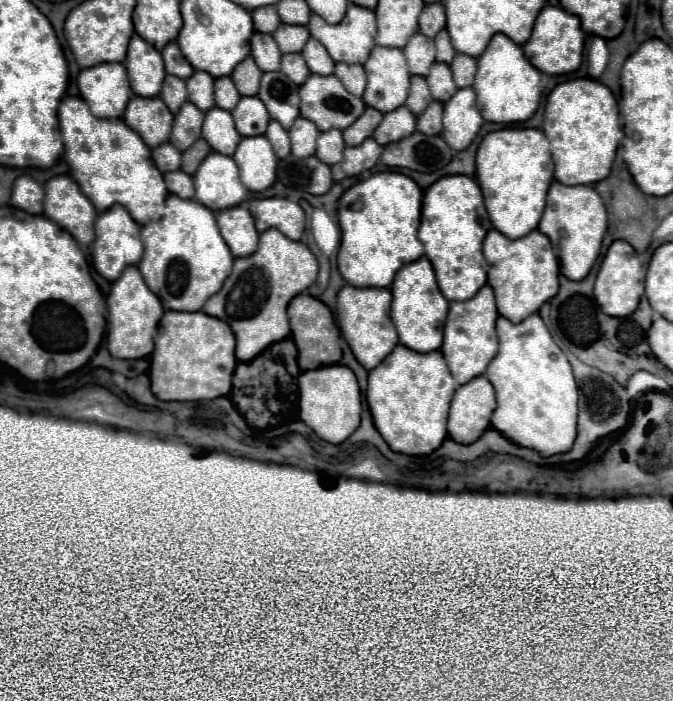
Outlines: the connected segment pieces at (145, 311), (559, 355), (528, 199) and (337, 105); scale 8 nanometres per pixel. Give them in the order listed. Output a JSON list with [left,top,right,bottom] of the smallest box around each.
[[106,266,164,358],[484,314,578,456],[476,128,554,238],[300,74,366,132]]

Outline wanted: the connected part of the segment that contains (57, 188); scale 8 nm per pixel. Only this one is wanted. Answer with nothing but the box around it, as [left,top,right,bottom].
[44,176,96,246]

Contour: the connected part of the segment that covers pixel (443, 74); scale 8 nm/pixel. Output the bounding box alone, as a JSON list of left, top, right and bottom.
[426,62,458,104]

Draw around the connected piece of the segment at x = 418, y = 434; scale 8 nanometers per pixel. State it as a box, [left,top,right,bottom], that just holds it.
[366,344,456,456]

